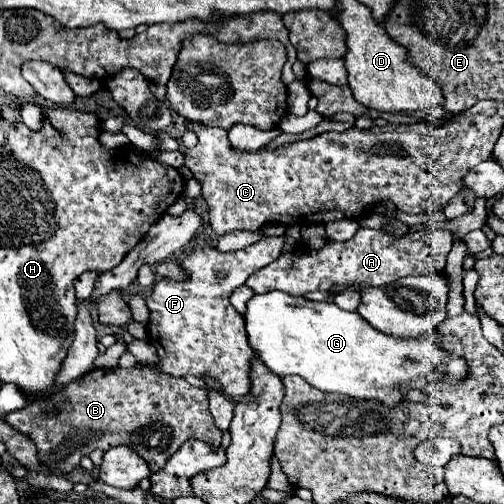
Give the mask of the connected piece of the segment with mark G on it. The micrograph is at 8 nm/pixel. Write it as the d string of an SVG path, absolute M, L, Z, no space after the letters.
M269 291L263 295L255 295L247 301L245 311L245 329L249 347L253 353L261 359L261 363L275 375L287 377L287 375L299 375L303 377L311 387L329 391L329 393L341 393L347 397L357 399L377 399L385 405L393 405L403 401L401 389L421 389L431 381L441 381L445 375L451 379L465 379L465 359L457 359L453 355L445 355L445 351L437 349L433 345L435 335L423 335L417 339L397 339L391 335L383 335L381 331L369 327L357 313L343 311L335 303L315 303L307 301L303 297L293 297L283 291Z

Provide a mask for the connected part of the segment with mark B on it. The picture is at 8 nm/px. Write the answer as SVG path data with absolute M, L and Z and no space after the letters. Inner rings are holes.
M135 365L131 369L93 369L85 375L81 375L77 381L69 383L69 387L61 389L57 395L51 397L51 403L37 401L23 407L21 411L13 411L13 415L7 415L5 421L11 427L17 427L17 431L29 435L39 449L39 459L47 467L53 469L53 475L29 475L29 483L39 489L51 489L51 491L63 491L69 493L73 485L63 479L65 471L73 471L73 467L79 465L83 455L89 455L93 449L107 449L115 447L115 443L127 443L133 447L149 465L151 473L157 473L165 467L167 459L189 439L203 439L205 443L219 447L221 445L221 431L215 427L213 417L209 413L209 393L203 387L193 387L185 379L155 371L153 367ZM51 403L57 403L57 413L45 413L49 411Z

